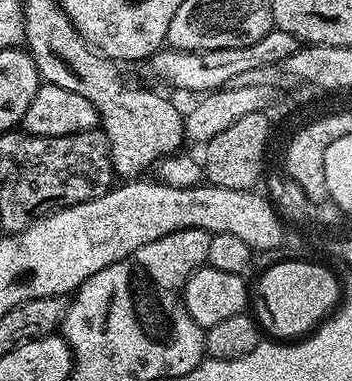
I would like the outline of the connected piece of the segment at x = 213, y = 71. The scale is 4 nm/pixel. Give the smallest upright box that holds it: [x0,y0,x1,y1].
[153,28,300,96]

